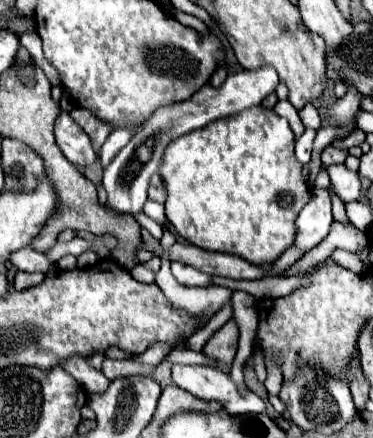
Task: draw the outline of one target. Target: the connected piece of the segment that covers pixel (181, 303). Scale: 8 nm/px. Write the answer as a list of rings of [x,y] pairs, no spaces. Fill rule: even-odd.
[[[162,259],[162,267],[156,273],[156,285],[164,291],[168,301],[180,309],[186,309],[194,317],[206,317],[220,311],[230,301],[232,291],[226,287],[184,287],[170,275],[170,261]]]

